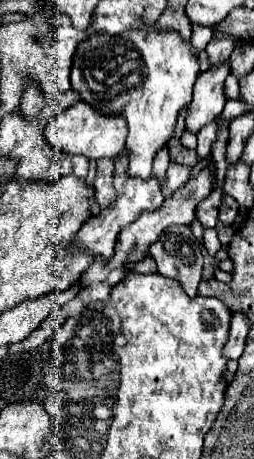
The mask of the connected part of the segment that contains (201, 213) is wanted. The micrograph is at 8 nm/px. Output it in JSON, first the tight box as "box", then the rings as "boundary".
{"box":[196,188,224,228],"boundary":[[[214,188],[210,196],[206,196],[198,208],[196,208],[196,214],[202,222],[204,228],[214,228],[216,226],[216,220],[218,220],[218,208],[220,208],[220,202],[224,198],[224,190],[222,188]]]}

